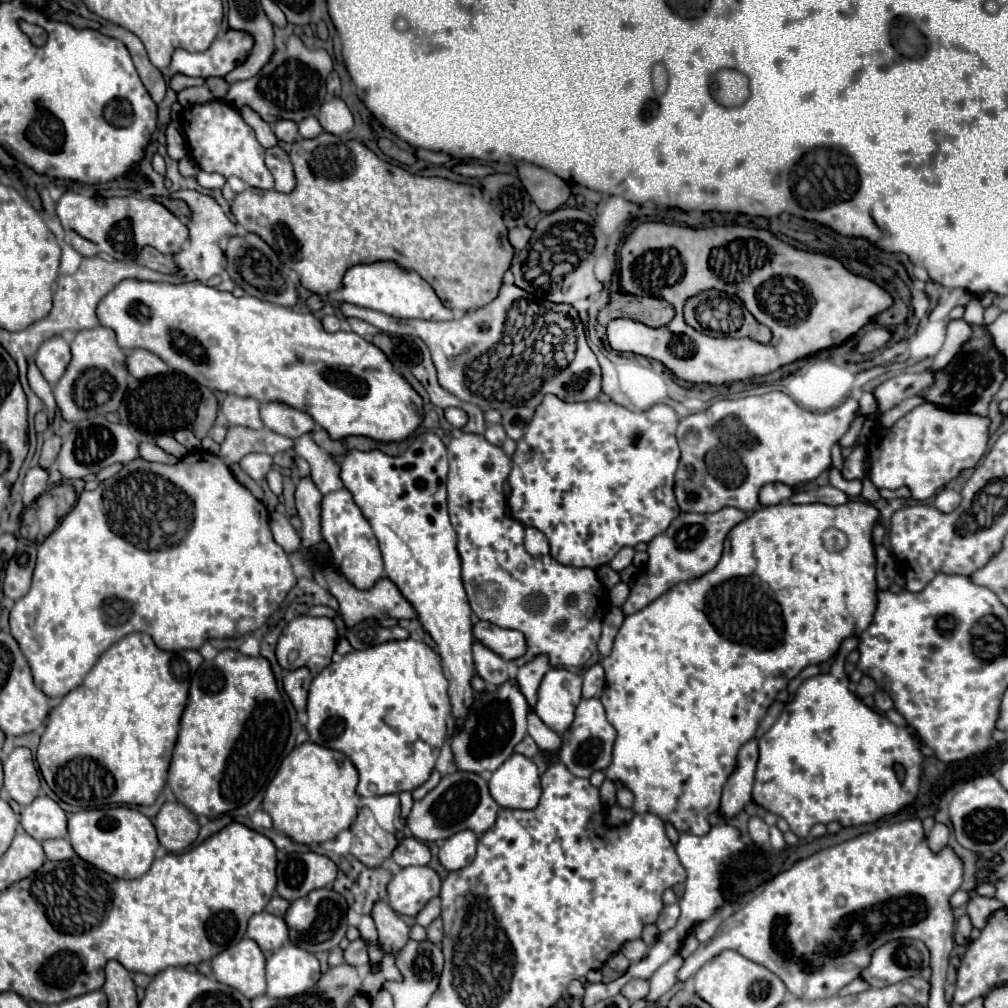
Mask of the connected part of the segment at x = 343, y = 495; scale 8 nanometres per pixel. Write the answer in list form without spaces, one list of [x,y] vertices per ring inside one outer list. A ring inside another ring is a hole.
[[[347,488],[325,494],[321,504],[321,540],[329,546],[329,556],[319,558],[309,552],[303,552],[303,562],[311,566],[311,572],[325,568],[325,564],[333,564],[337,572],[341,572],[355,588],[369,590],[383,576],[383,560],[379,552],[377,538],[371,530],[369,520],[363,516],[361,508],[357,508],[353,494]]]

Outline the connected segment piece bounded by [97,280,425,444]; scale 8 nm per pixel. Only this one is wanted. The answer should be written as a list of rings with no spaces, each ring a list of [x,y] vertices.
[[[123,280],[121,284],[115,286],[115,290],[111,290],[101,304],[97,306],[97,316],[99,316],[99,324],[107,326],[111,330],[115,330],[117,334],[117,344],[125,350],[131,348],[145,348],[157,356],[161,356],[161,360],[165,360],[165,364],[169,364],[173,370],[183,372],[185,376],[189,376],[191,380],[211,388],[211,390],[219,390],[219,392],[227,392],[227,394],[235,394],[235,396],[253,396],[257,402],[283,402],[291,408],[297,408],[305,414],[309,414],[321,428],[325,428],[325,432],[329,432],[329,436],[333,436],[333,440],[343,440],[345,436],[369,436],[377,442],[403,442],[407,440],[423,422],[425,418],[425,410],[423,410],[423,398],[415,392],[415,388],[393,368],[393,364],[389,362],[389,358],[383,354],[381,348],[377,348],[375,344],[367,342],[363,336],[351,332],[351,330],[339,330],[339,332],[325,332],[321,328],[321,322],[311,314],[311,312],[295,312],[283,306],[275,306],[269,304],[265,300],[253,298],[253,296],[243,296],[243,298],[235,298],[229,292],[219,292],[217,288],[209,288],[205,284],[193,282],[193,284],[161,284],[161,282],[139,282],[139,280]]]

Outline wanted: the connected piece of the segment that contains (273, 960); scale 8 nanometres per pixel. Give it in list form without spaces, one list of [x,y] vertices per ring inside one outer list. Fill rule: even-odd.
[[[287,944],[267,960],[267,994],[271,998],[305,994],[319,976],[319,960],[311,952]]]

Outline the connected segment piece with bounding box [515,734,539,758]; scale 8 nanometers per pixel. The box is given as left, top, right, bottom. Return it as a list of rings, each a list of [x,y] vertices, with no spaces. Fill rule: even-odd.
[[[527,734],[519,744],[517,744],[517,748],[515,748],[515,752],[517,754],[523,754],[523,756],[529,756],[529,758],[533,758],[539,750],[537,750],[537,744],[533,742],[533,738]]]

